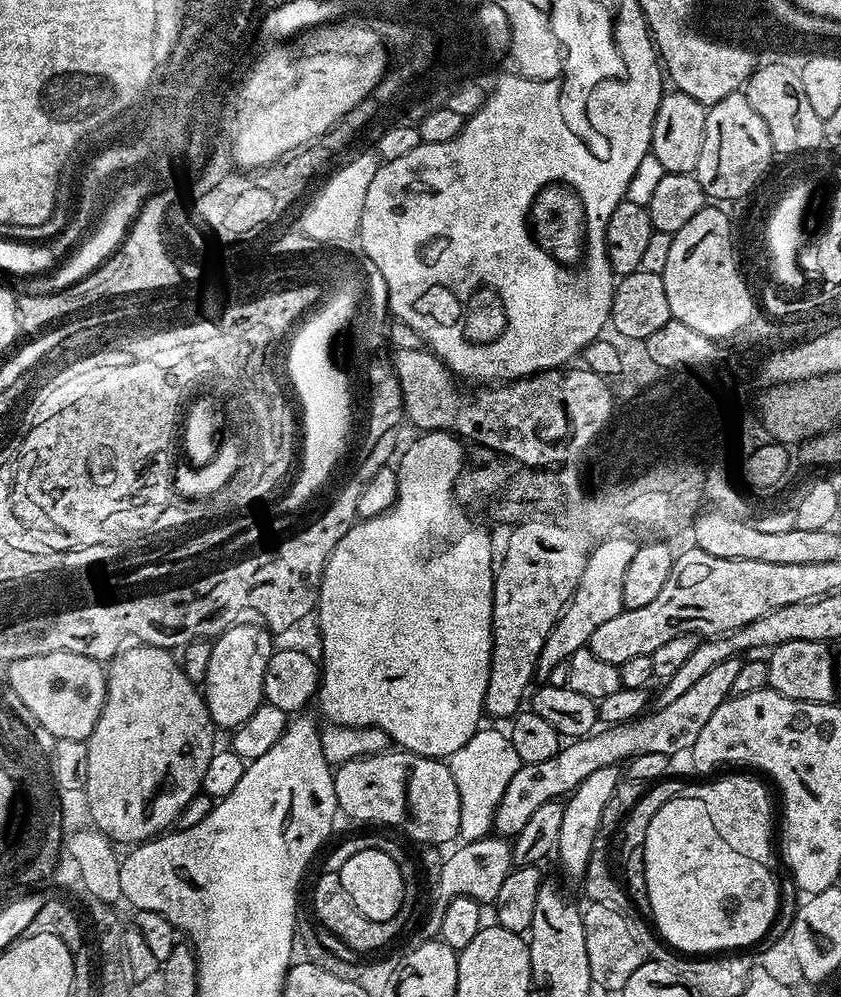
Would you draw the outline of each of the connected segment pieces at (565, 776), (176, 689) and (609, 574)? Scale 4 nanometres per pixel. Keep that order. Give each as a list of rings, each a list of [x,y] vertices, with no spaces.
[[[736,658],[718,662],[714,670],[702,674],[700,681],[694,682],[694,686],[690,686],[682,694],[682,698],[670,702],[670,706],[657,707],[656,712],[649,711],[629,724],[613,724],[583,738],[573,739],[565,743],[560,752],[546,762],[521,764],[518,774],[510,778],[510,786],[506,786],[502,802],[498,802],[498,810],[492,819],[495,835],[515,837],[543,803],[559,801],[575,792],[579,784],[586,782],[586,778],[594,774],[594,770],[614,768],[631,760],[633,756],[642,754],[666,754],[670,758],[676,758],[679,752],[691,751],[694,742],[698,740],[699,732],[706,726],[707,719],[733,693],[734,677],[740,666],[741,661]]]
[[[142,644],[124,649],[119,656],[115,657],[107,665],[106,679],[108,689],[104,699],[104,709],[94,726],[94,730],[88,735],[86,741],[89,762],[87,763],[84,790],[89,796],[89,814],[95,831],[104,833],[109,840],[117,845],[128,844],[127,846],[135,846],[151,841],[165,830],[171,829],[176,823],[178,814],[182,814],[182,806],[186,806],[186,802],[190,802],[190,798],[194,798],[196,793],[200,791],[202,774],[206,774],[206,765],[209,764],[213,751],[217,747],[215,736],[217,733],[214,731],[214,725],[208,713],[208,707],[204,701],[201,689],[184,673],[179,659],[167,648],[152,648],[149,644]]]
[[[614,537],[599,541],[595,545],[595,548],[588,555],[585,569],[582,570],[582,578],[578,578],[578,586],[574,590],[572,601],[564,608],[564,613],[558,618],[554,630],[550,630],[550,634],[546,638],[546,646],[542,646],[542,654],[536,663],[537,677],[548,677],[550,670],[554,670],[554,666],[564,664],[572,657],[574,650],[578,650],[587,645],[590,634],[594,634],[594,630],[598,630],[598,626],[604,625],[605,622],[610,622],[610,618],[618,618],[618,614],[624,611],[622,582],[626,578],[626,566],[630,566],[630,561],[633,560],[637,547],[638,544],[630,538]]]

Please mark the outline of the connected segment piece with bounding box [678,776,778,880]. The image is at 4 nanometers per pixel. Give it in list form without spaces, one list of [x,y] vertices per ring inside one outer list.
[[[724,776],[713,784],[696,784],[678,800],[696,800],[696,804],[704,808],[708,824],[712,824],[716,840],[720,840],[728,852],[736,852],[736,856],[744,856],[748,864],[764,868],[764,872],[768,872],[768,880],[778,880],[772,861],[772,800],[768,797],[769,785],[760,780],[752,776]]]

